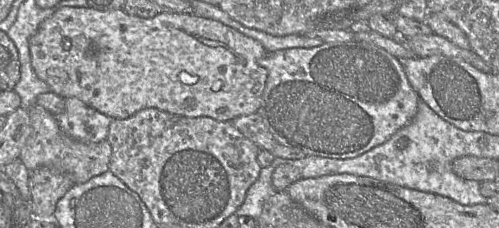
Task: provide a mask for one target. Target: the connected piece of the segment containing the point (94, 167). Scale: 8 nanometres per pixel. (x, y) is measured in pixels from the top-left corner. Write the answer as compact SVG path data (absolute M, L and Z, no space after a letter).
M38 105L29 110L29 117L31 134L19 157L29 171L46 167L69 177L74 184L82 184L109 170L112 147L107 139L90 144L74 140L60 129L53 114Z

